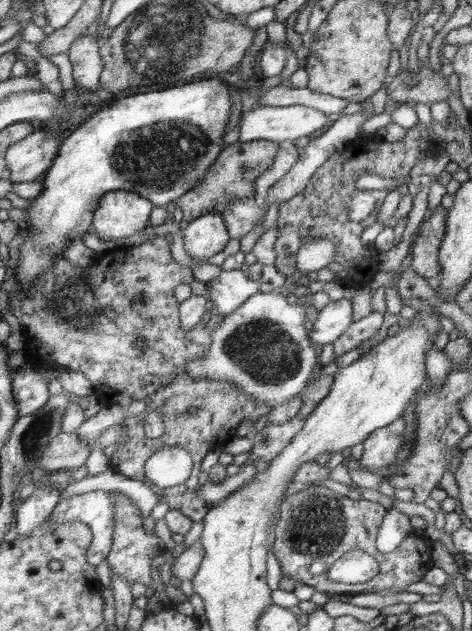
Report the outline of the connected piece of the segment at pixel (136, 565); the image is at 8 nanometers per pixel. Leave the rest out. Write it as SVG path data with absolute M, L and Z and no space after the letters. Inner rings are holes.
M113 493L115 497L115 519L113 545L109 550L106 560L110 566L111 572L122 575L127 583L140 583L150 588L151 565L154 559L156 548L163 545L162 539L158 535L148 534L143 527L143 520L139 508L122 493Z

